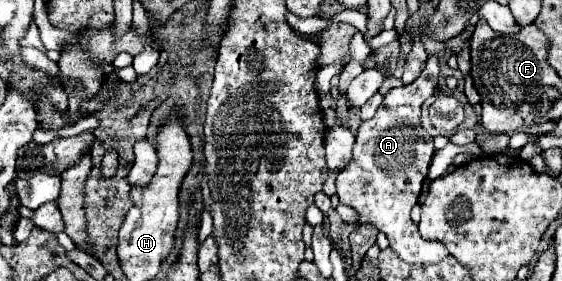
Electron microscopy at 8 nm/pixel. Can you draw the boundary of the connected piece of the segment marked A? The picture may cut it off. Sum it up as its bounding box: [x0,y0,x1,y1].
[336,58,448,264]

